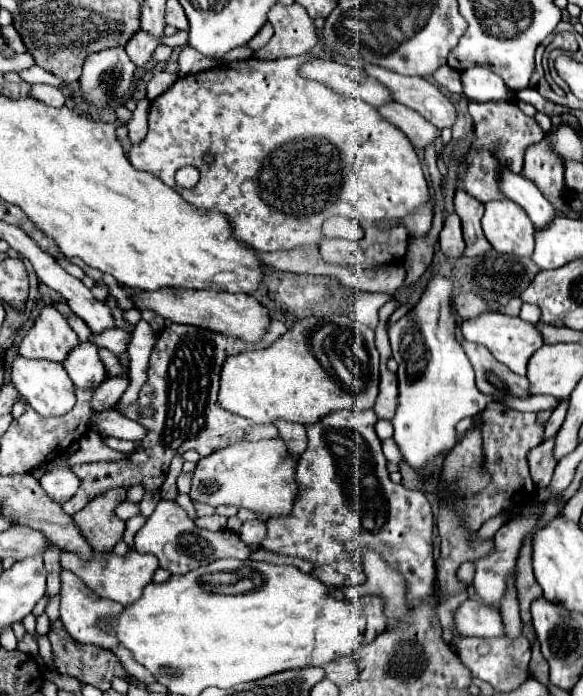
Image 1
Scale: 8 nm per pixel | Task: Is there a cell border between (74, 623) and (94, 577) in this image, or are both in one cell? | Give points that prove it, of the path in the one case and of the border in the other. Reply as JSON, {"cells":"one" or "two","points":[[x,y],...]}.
{"cells":"two","points":[[62,570],[72,571],[97,595],[121,603],[124,608]]}

